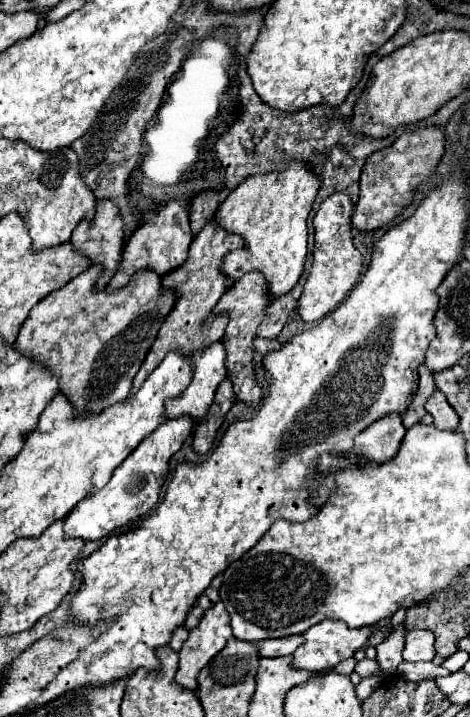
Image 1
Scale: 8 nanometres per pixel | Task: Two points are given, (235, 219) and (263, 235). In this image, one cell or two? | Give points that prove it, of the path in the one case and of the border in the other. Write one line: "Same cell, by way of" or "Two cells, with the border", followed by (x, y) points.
Same cell, by way of (248, 227)

